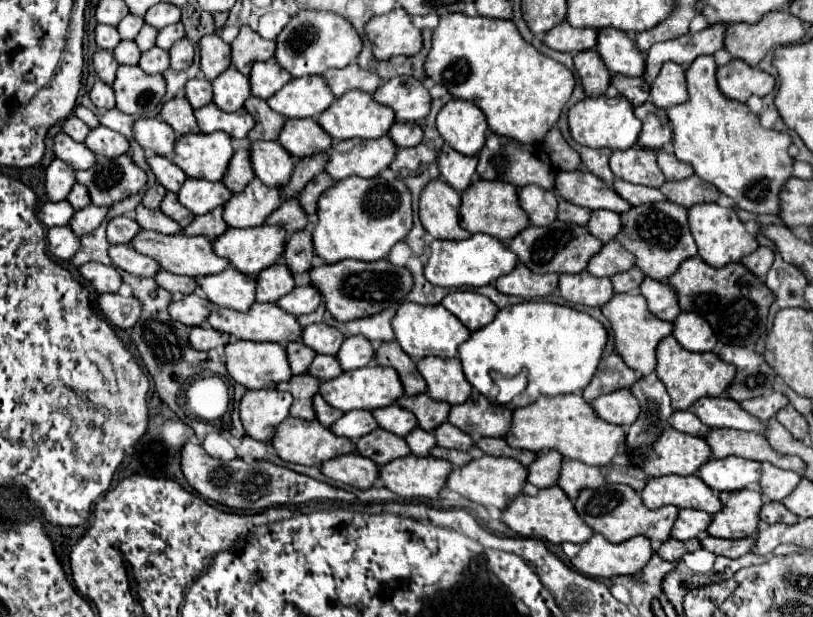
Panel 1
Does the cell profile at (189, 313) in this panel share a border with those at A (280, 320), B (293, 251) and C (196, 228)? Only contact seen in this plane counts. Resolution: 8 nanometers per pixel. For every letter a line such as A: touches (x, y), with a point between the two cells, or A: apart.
A: touches (209, 314)
B: apart
C: apart

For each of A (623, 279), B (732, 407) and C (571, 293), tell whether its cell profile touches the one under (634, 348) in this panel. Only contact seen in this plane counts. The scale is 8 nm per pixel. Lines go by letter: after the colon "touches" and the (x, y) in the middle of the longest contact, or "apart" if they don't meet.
A: touches (626, 292)
B: apart
C: touches (609, 300)

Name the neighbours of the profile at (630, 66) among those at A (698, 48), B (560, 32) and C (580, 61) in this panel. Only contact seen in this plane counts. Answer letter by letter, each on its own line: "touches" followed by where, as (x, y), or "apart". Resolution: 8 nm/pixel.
A: touches (645, 64)
B: touches (597, 38)
C: touches (603, 62)

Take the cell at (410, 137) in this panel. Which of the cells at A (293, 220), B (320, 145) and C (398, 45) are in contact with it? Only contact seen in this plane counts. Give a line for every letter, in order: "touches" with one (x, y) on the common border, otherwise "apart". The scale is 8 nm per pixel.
A: apart
B: apart
C: apart

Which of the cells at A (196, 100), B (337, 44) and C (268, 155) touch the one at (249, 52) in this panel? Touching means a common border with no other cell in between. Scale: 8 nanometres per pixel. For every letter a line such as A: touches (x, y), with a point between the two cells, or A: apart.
A: apart
B: touches (274, 50)
C: apart

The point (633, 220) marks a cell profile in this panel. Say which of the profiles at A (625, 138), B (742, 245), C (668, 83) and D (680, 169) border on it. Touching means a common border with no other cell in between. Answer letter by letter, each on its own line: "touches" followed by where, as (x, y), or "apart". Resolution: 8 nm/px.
A: apart
B: touches (690, 232)
C: apart
D: apart

